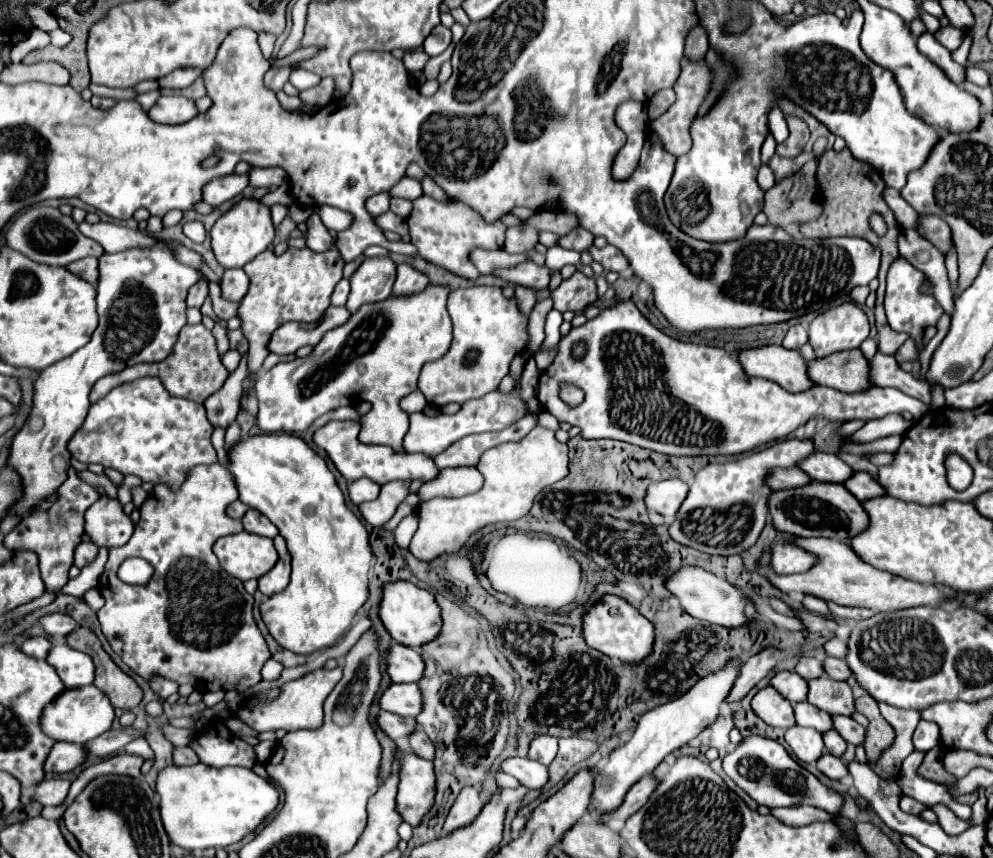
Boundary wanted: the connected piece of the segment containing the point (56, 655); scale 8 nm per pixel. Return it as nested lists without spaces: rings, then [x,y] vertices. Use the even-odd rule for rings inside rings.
[[[58,644],[50,648],[48,664],[52,664],[66,688],[80,688],[94,682],[92,658],[68,644]]]

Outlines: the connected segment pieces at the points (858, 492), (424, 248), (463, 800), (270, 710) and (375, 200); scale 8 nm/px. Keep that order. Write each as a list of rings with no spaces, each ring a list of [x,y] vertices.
[[[854,472],[844,482],[844,488],[848,488],[848,492],[852,492],[852,496],[858,500],[870,500],[870,498],[884,494],[884,490],[878,486],[878,482],[866,472]]]
[[[420,196],[414,200],[414,208],[408,216],[408,226],[410,226],[410,242],[416,244],[416,250],[420,252],[422,258],[464,278],[472,278],[478,274],[478,270],[470,262],[470,252],[474,248],[500,250],[506,232],[506,224],[502,220],[488,224],[474,208],[470,208],[460,200],[438,202],[430,196]]]
[[[474,786],[462,788],[456,802],[448,810],[448,816],[444,822],[444,834],[454,832],[462,824],[468,824],[468,820],[472,820],[472,816],[476,816],[476,812],[480,812],[482,806],[484,806],[484,802],[478,796],[478,788],[474,788]]]
[[[334,668],[334,670],[316,670],[316,672],[308,672],[306,676],[286,682],[282,686],[282,694],[270,702],[270,704],[258,704],[252,700],[246,700],[240,708],[240,712],[236,714],[238,720],[242,720],[244,724],[248,724],[254,730],[266,732],[266,730],[300,730],[300,728],[320,728],[322,724],[322,704],[326,700],[326,696],[334,690],[336,682],[342,678],[342,668]]]
[[[376,194],[376,196],[366,200],[366,210],[372,216],[380,216],[380,214],[388,212],[388,206],[390,206],[390,196],[388,194]]]

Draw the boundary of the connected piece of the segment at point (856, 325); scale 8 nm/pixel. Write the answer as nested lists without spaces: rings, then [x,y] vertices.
[[[844,302],[812,320],[808,342],[812,344],[816,358],[824,358],[830,352],[858,348],[868,334],[870,324],[862,308],[854,302]]]

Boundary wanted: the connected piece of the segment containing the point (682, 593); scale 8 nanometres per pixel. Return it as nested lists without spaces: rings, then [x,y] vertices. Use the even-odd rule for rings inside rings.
[[[700,566],[678,568],[674,574],[670,574],[666,578],[664,586],[680,602],[680,606],[694,618],[706,620],[710,624],[720,624],[726,628],[738,628],[738,626],[744,626],[744,622],[748,622],[748,618],[744,616],[746,598],[742,596],[742,592],[736,586],[732,586],[730,582],[720,580],[718,576],[714,576],[712,572],[708,572]]]

